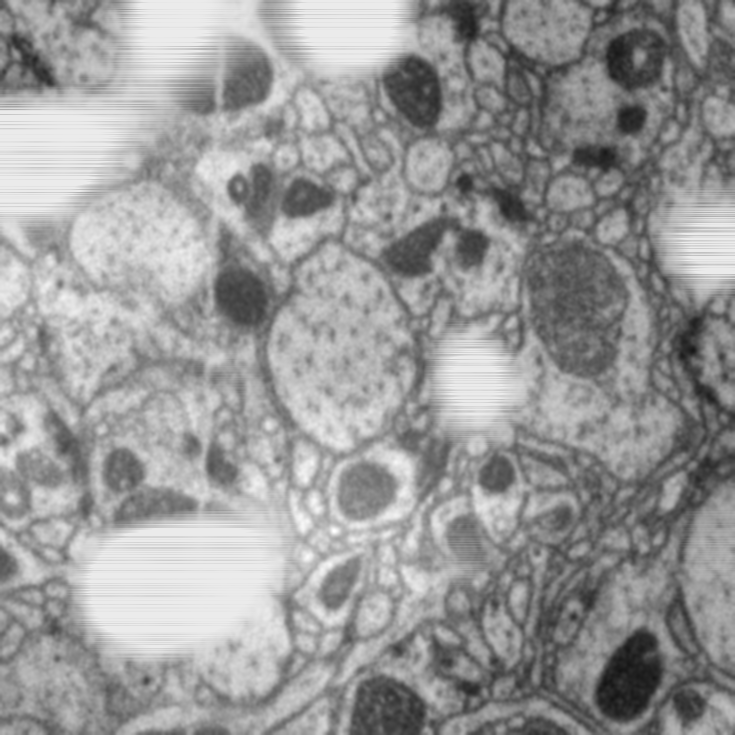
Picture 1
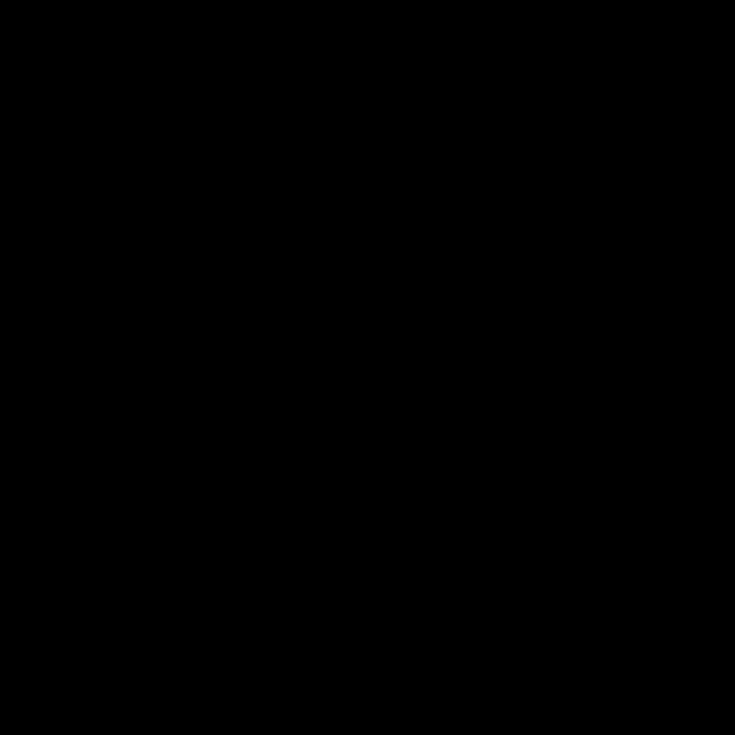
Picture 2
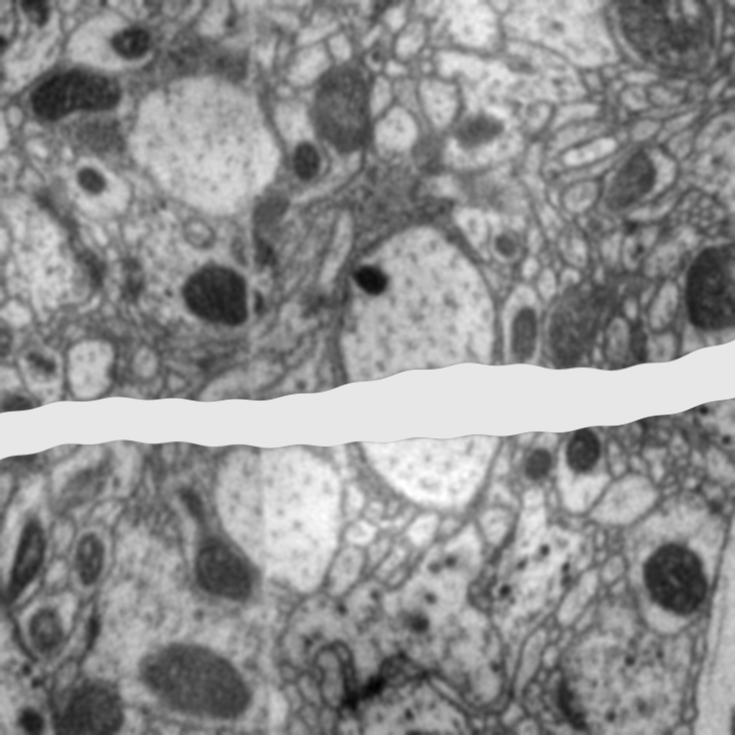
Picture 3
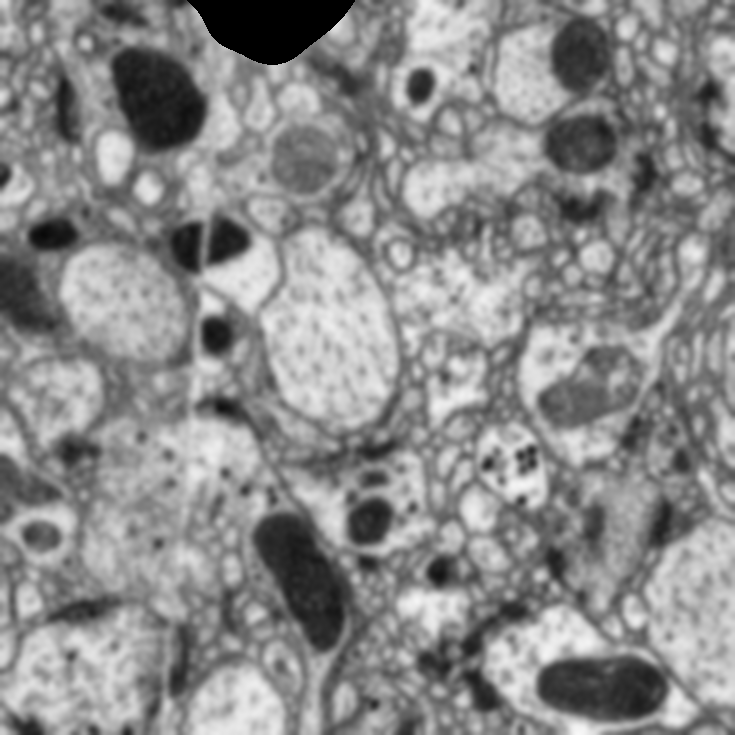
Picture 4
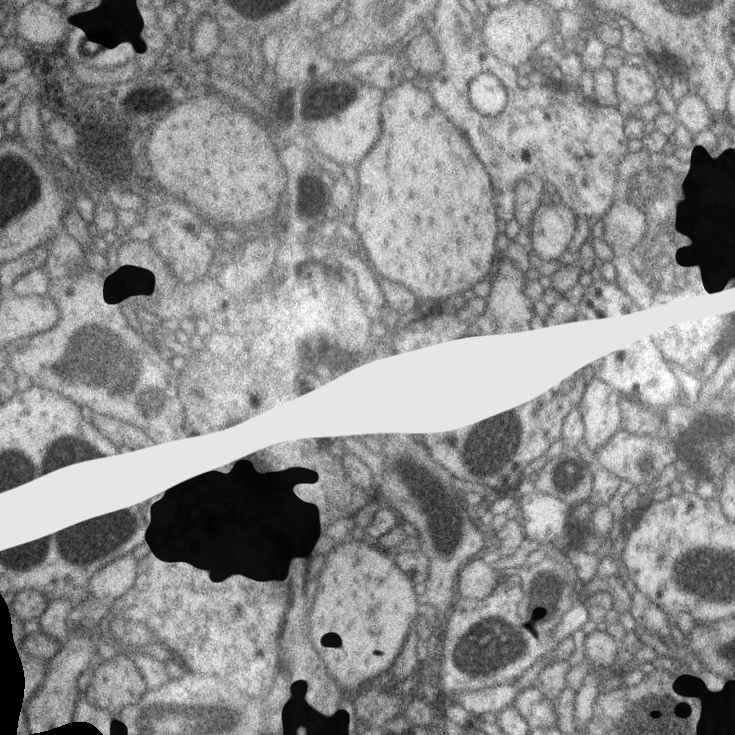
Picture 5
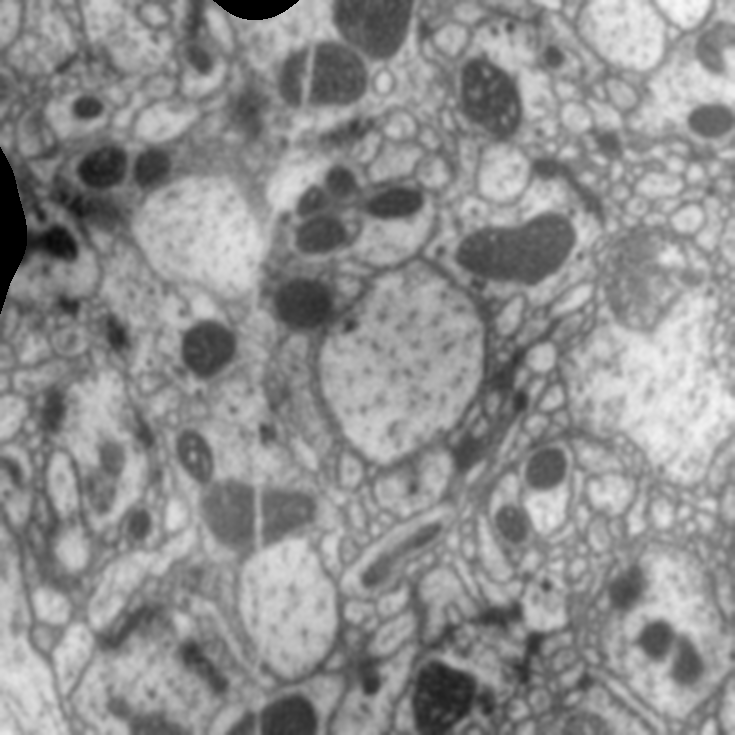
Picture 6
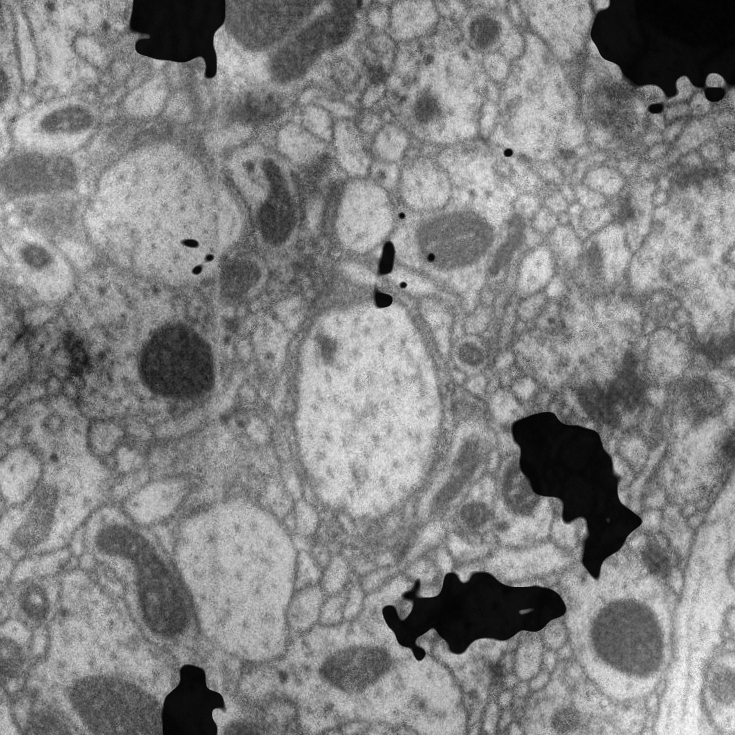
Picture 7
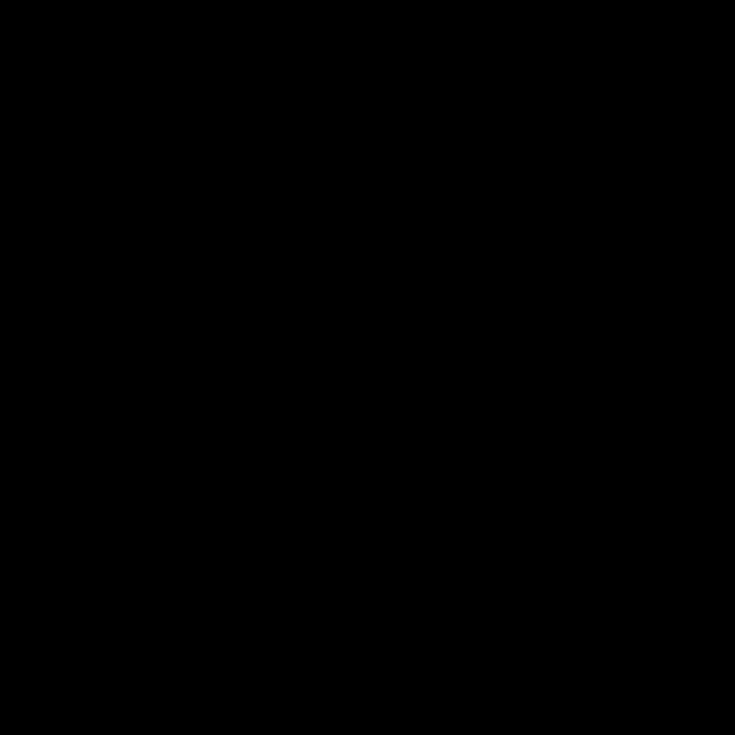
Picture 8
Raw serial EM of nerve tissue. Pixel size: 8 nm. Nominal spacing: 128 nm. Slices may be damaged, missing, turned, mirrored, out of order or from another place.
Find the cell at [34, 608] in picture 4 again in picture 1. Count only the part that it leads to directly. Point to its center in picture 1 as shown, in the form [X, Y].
[84, 546]

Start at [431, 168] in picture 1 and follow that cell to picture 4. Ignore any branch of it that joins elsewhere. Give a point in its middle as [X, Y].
[589, 150]

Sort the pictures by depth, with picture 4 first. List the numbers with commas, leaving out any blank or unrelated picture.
4, 5, 1, 6, 7, 3

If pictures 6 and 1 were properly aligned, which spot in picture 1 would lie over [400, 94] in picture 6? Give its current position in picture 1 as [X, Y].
[322, 98]

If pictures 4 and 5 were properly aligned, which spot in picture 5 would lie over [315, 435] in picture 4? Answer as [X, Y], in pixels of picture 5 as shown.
[416, 284]

